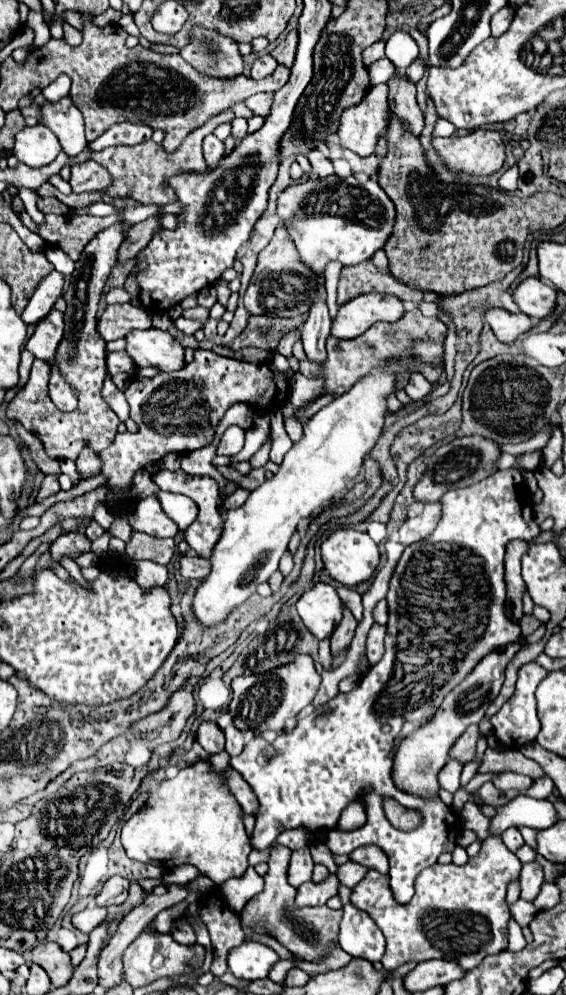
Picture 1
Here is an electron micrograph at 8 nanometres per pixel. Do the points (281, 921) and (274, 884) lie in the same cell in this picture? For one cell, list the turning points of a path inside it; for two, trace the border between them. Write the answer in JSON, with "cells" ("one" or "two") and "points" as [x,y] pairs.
{"cells":"one","points":[[268,904]]}

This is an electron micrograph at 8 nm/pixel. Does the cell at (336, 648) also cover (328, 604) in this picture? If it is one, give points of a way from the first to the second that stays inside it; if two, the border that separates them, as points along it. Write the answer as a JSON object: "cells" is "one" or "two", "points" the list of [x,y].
{"cells":"two","points":[[330,639],[333,637],[333,632],[335,631],[335,628],[341,623],[344,607]]}

